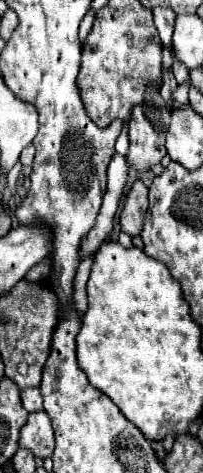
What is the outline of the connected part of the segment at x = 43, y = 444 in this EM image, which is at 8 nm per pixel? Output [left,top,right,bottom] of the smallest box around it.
[19,411,55,457]

